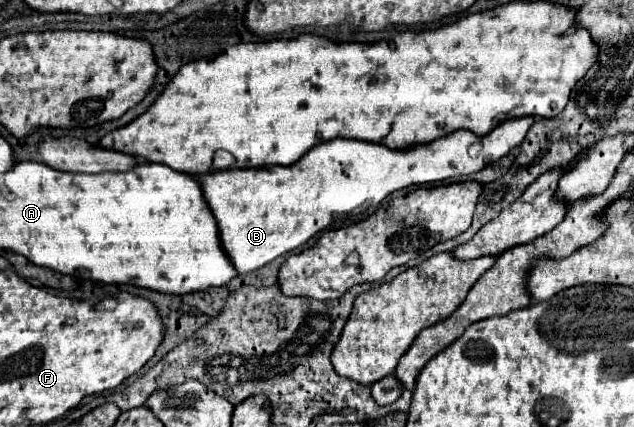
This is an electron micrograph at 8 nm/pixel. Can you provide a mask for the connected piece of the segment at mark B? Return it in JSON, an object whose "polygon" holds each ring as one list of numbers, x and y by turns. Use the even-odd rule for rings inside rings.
{"polygon":[[513,118,497,126,497,130,485,138,477,138,477,134,467,130,457,130,457,134,447,134,445,138,429,142,429,146,413,146,413,150,385,150,371,142,337,138,313,146,297,166,217,170,197,176,197,182,217,220,221,246,227,258,237,274,247,274,303,246,339,214,377,206,391,192,411,184,431,184,479,172,519,146,533,120,535,118]]}

